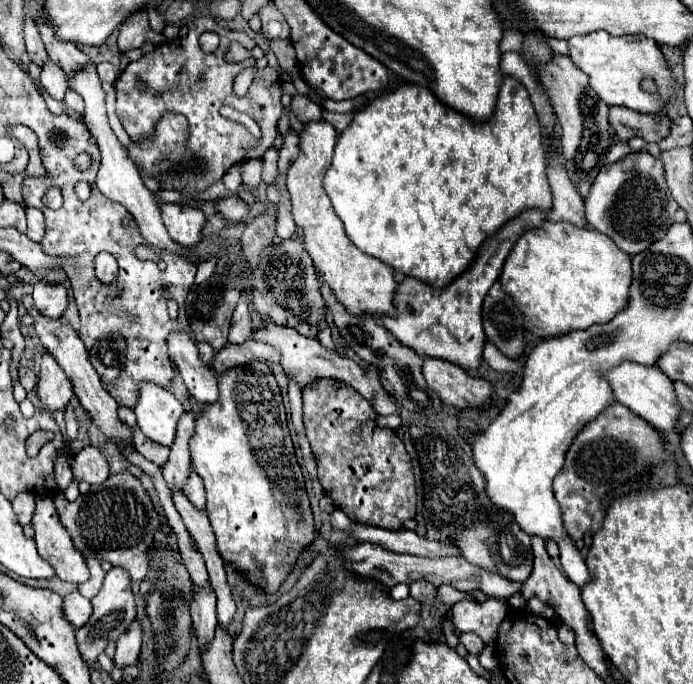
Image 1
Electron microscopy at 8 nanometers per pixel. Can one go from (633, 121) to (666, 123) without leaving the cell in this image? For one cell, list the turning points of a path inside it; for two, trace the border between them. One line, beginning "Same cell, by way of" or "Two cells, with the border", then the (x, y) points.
Same cell, by way of (649, 127)

